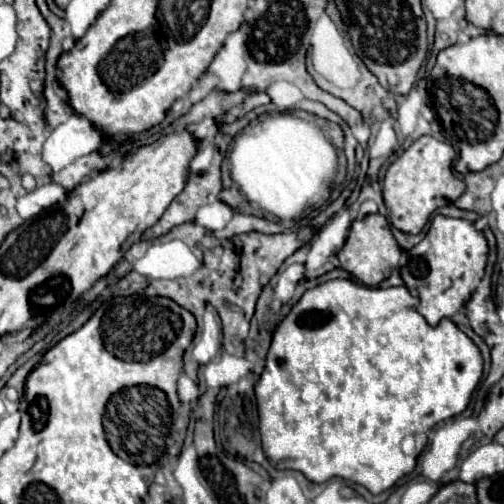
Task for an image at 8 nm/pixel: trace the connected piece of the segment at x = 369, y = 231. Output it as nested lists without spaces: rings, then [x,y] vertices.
[[[369,214],[363,220],[353,222],[349,238],[337,258],[341,262],[341,268],[351,272],[359,282],[367,286],[379,286],[385,278],[389,278],[391,270],[399,266],[401,254],[402,248],[399,248],[397,240],[393,238],[387,218],[381,214]]]

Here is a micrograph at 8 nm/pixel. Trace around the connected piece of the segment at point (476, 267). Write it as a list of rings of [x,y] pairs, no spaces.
[[[435,216],[429,232],[425,234],[425,238],[413,246],[409,250],[409,262],[401,268],[401,278],[407,286],[407,290],[413,296],[419,296],[419,306],[417,312],[431,324],[439,324],[441,318],[451,318],[475,292],[477,284],[483,278],[483,270],[487,264],[487,240],[481,232],[475,230],[475,226],[469,220],[461,220],[461,218],[449,218],[449,216]]]

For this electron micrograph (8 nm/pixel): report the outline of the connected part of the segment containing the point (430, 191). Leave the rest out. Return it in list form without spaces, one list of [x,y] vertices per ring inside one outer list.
[[[421,136],[387,168],[383,180],[383,200],[389,220],[397,230],[419,234],[429,222],[433,210],[453,204],[465,192],[465,182],[453,176],[453,160],[455,150],[451,144],[439,142],[433,136]]]

